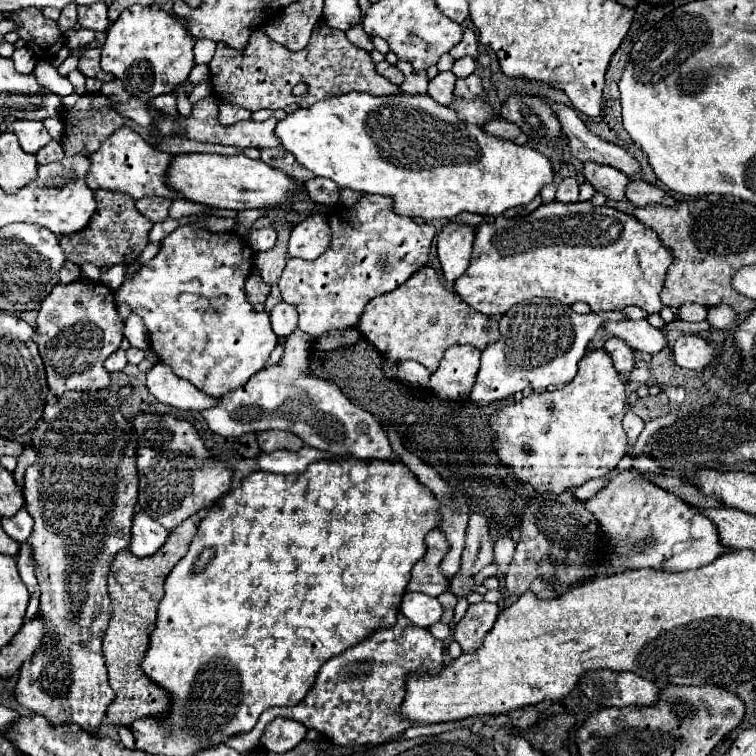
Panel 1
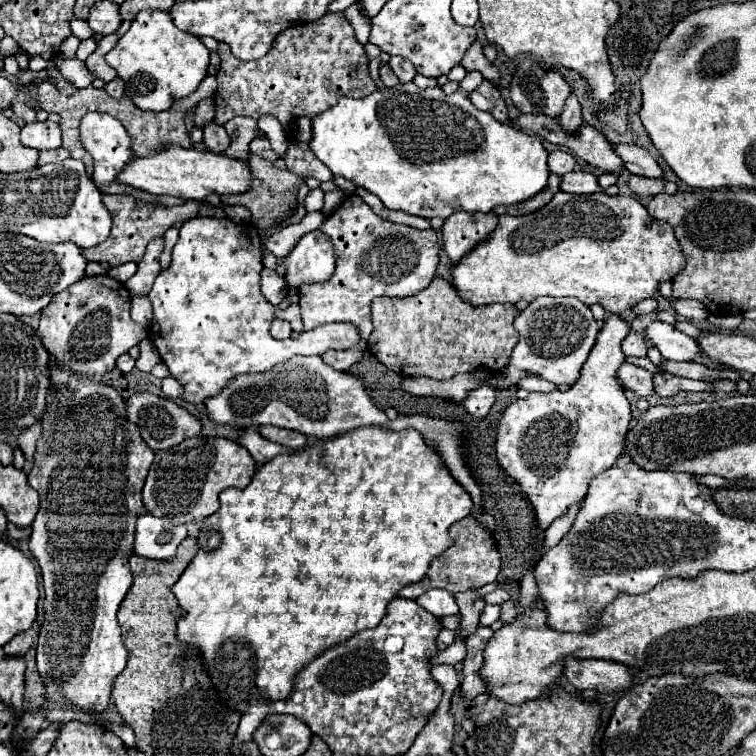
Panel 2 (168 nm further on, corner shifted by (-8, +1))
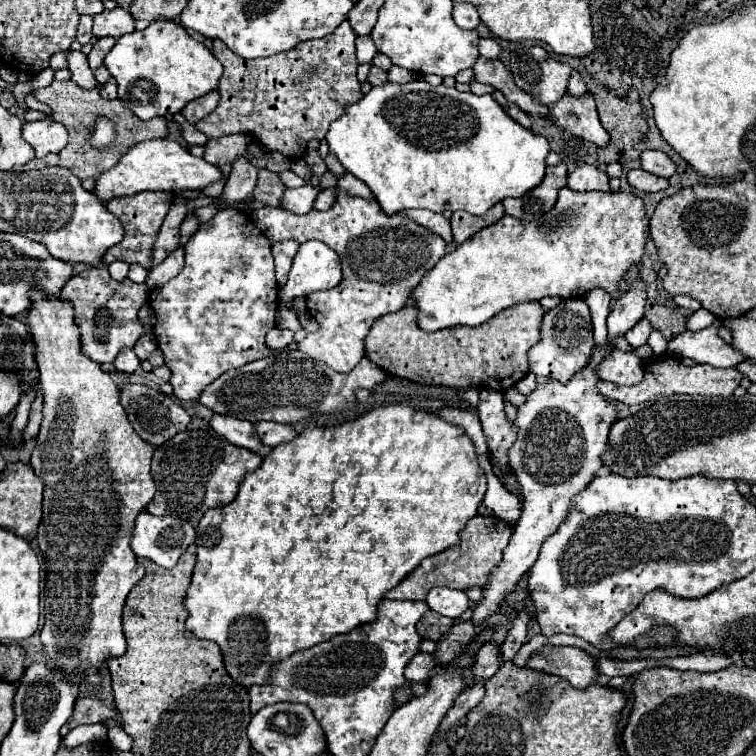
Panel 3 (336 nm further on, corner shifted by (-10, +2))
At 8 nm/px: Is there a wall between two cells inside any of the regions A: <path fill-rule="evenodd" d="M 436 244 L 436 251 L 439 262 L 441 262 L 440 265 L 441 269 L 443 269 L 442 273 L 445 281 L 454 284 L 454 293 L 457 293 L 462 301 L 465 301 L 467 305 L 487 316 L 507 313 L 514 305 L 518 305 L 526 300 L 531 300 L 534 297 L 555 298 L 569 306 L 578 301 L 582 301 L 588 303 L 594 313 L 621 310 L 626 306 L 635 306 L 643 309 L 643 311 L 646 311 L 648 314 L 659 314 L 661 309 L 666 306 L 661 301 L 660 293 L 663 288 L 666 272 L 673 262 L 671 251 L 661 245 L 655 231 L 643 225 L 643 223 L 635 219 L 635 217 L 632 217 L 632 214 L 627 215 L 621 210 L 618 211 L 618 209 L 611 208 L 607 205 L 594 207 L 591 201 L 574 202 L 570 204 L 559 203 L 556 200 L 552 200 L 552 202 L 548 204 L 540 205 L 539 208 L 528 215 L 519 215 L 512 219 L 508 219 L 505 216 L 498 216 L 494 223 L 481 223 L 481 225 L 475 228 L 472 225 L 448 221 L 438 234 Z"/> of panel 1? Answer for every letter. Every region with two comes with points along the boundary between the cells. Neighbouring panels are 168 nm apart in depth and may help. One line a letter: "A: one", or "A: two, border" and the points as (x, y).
A: two, border (474, 228), (469, 264), (454, 281), (454, 284)

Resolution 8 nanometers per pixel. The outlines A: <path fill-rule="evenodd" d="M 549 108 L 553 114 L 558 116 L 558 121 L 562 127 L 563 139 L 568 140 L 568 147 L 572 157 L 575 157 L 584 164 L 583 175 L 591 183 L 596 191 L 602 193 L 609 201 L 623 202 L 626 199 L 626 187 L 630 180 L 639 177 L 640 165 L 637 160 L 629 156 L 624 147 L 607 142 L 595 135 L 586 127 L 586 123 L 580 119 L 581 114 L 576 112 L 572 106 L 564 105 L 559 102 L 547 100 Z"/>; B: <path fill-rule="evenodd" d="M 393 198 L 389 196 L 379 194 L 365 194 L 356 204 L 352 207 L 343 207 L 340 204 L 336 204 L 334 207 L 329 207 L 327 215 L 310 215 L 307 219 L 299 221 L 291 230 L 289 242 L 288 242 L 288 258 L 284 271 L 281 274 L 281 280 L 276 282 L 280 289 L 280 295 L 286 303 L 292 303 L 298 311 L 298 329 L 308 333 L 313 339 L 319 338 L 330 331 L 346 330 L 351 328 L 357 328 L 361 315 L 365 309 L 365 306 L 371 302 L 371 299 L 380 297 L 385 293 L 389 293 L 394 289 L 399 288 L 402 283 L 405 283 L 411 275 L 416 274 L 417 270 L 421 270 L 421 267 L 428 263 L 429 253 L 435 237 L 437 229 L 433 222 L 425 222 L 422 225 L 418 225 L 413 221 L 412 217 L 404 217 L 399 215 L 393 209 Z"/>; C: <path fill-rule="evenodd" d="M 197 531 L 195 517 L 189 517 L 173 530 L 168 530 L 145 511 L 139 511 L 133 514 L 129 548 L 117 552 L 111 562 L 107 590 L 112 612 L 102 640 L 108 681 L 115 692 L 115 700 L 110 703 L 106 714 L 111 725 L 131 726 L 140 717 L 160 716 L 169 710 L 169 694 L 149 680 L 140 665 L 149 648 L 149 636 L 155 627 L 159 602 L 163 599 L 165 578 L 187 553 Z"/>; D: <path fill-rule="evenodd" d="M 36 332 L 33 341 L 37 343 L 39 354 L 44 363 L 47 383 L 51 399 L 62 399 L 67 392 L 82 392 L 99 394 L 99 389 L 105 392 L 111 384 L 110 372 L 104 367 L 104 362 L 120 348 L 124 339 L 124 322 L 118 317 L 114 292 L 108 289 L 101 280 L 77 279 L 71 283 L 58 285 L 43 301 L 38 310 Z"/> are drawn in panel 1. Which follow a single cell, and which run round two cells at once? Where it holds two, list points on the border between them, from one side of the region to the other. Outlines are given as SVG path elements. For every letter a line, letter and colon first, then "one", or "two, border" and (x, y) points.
A: two, border (584, 164), (587, 161), (594, 161), (613, 166), (631, 178)
B: two, border (327, 215), (331, 238), (324, 251), (313, 260), (306, 260), (297, 256), (289, 257)
C: two, border (170, 530), (164, 543), (147, 557), (138, 557), (127, 548)
D: one

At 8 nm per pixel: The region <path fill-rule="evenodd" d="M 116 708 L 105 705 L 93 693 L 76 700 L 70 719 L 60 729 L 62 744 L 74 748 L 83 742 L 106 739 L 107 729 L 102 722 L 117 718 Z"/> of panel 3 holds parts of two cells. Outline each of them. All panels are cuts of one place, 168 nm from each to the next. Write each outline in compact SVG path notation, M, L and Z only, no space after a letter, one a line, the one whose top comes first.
M93 693L82 699L76 700L70 719L60 729L61 737L65 737L68 731L82 724L102 723L106 719L117 718L116 708L105 705Z
M102 723L77 725L62 737L62 744L66 744L68 748L74 748L83 742L104 740L108 737L107 731Z

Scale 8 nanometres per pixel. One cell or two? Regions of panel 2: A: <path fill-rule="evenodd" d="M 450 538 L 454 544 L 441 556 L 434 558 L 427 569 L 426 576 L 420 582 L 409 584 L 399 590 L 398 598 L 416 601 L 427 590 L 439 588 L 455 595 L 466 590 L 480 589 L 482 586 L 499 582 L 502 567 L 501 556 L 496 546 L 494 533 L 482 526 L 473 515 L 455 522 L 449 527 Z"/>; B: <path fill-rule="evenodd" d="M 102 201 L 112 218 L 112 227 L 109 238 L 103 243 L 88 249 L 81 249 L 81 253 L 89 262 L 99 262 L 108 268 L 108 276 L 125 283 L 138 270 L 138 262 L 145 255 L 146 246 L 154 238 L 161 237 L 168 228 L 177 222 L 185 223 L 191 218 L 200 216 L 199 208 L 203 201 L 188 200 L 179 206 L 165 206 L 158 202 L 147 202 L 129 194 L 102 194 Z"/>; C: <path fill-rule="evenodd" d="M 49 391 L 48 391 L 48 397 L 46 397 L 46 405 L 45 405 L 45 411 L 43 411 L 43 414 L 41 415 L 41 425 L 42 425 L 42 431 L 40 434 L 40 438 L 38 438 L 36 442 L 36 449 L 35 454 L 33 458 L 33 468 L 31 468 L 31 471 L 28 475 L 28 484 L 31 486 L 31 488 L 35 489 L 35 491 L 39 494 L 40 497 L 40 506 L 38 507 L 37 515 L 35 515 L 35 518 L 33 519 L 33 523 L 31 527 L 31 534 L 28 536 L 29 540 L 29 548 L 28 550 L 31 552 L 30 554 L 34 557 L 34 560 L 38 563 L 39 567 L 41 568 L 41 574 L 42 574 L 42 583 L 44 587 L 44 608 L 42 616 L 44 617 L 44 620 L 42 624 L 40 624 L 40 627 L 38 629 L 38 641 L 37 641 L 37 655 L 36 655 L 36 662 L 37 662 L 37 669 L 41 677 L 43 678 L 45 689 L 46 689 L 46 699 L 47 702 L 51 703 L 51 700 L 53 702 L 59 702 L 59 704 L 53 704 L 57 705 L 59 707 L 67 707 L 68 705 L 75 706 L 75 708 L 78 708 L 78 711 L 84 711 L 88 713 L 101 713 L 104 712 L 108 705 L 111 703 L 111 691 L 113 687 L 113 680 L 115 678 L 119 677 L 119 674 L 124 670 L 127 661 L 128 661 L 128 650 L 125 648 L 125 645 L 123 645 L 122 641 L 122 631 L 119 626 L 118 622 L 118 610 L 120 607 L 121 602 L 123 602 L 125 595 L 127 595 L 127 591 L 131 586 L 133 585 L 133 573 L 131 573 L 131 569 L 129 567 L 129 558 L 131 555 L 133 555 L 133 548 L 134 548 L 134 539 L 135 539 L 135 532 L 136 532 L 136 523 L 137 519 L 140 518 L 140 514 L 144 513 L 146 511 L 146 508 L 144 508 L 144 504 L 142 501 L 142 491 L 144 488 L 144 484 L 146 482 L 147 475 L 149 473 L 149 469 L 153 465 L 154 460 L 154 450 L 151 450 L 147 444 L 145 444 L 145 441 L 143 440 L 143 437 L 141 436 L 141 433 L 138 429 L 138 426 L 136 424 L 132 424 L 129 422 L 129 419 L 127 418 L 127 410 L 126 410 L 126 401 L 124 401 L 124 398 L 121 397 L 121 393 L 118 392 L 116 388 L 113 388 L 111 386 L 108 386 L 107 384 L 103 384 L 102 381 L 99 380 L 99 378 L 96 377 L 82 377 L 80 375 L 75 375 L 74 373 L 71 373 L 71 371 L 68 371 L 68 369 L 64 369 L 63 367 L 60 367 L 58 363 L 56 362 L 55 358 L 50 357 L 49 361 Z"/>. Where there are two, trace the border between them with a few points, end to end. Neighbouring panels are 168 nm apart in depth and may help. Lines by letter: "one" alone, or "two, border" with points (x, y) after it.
A: one
B: two, border (137, 263), (135, 261), (126, 261), (108, 268)
C: one

